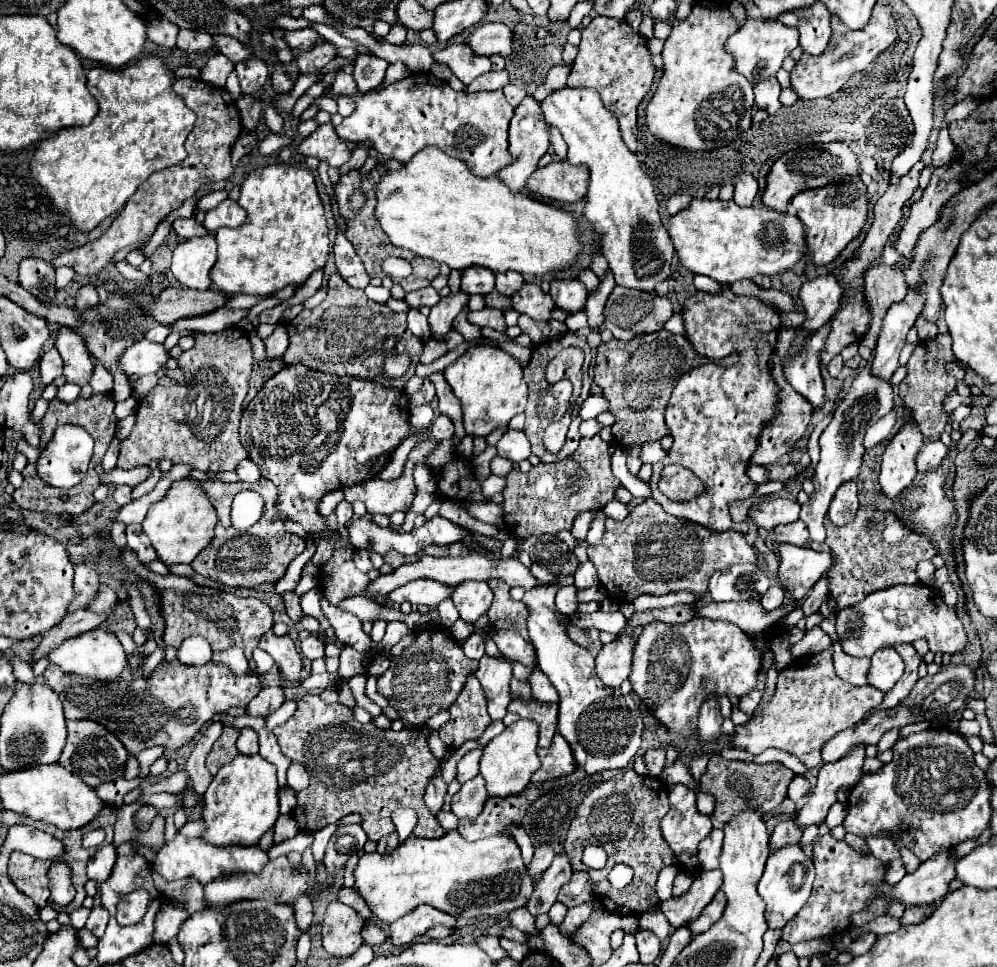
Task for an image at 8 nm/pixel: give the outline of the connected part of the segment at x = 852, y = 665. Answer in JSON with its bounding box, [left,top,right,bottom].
[833,643,869,685]

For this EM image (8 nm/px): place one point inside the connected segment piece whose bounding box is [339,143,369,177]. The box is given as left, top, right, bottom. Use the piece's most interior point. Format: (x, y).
(358, 157)

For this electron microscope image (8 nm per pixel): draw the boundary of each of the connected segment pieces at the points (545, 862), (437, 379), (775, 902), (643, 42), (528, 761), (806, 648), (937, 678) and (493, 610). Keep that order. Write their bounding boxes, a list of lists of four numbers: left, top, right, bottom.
[[529,845,555,877],[429,373,465,437],[757,845,813,929],[567,17,655,153],[479,719,541,797],[789,627,831,659],[821,663,977,763],[487,579,527,639]]

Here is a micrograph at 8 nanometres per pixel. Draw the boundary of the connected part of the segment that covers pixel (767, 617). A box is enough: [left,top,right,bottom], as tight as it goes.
[691,601,797,637]

